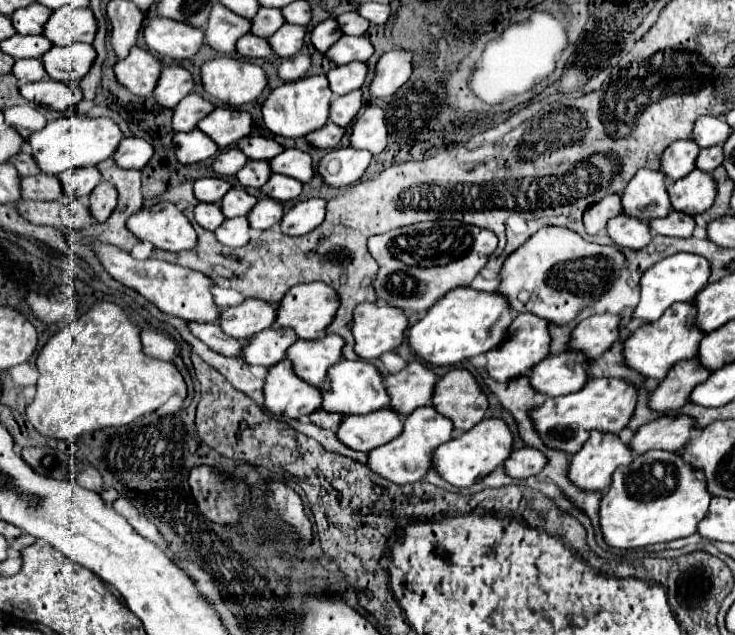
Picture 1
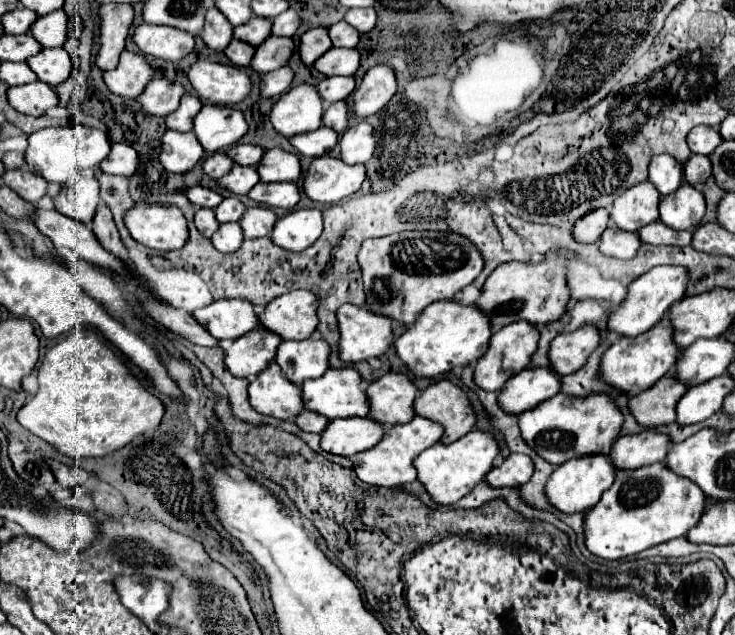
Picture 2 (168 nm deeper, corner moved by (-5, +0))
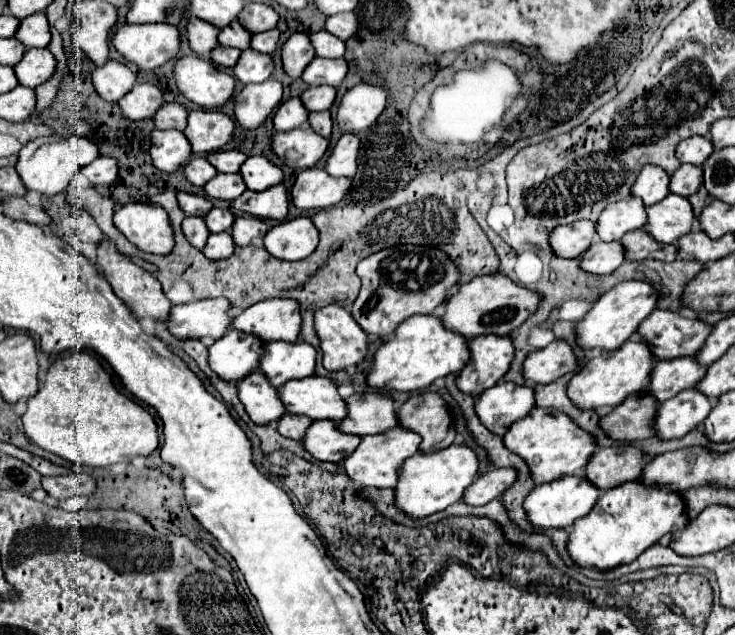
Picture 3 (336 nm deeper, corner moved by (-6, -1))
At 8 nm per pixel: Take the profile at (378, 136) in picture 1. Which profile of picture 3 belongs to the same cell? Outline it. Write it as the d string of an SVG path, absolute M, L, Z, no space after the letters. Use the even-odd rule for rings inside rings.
M344 133L326 163L326 171L334 177L352 177L358 167L358 153L360 139L354 133Z

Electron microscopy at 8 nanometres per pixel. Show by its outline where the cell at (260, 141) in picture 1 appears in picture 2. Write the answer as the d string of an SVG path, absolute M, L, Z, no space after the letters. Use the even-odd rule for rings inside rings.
M237 144L225 150L225 154L239 166L255 166L255 162L259 162L263 152L265 150L261 146L253 146L253 144Z

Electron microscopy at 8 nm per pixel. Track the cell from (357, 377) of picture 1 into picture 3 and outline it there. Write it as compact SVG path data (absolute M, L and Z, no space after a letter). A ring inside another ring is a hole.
M328 377L292 379L282 385L280 399L288 413L306 415L310 419L340 421L348 413L344 399L338 395L338 385Z

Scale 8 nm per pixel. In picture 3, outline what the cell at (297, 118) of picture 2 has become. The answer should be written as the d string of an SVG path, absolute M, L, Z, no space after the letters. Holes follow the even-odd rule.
M292 97L278 107L278 111L274 115L274 129L292 131L292 129L304 127L304 125L308 125L308 115L310 115L310 111L304 107L304 103L300 103L300 97Z

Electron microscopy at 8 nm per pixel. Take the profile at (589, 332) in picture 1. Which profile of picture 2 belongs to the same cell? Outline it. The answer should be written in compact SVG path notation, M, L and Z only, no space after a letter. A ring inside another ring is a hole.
M581 326L573 332L559 334L547 352L549 368L559 376L573 374L587 362L589 354L599 346L599 340L601 336L595 326Z

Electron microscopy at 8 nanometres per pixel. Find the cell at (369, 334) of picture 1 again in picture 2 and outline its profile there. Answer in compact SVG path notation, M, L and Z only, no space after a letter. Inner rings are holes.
M343 304L337 310L339 322L339 358L343 362L361 362L381 356L393 342L391 318L371 314L365 306Z

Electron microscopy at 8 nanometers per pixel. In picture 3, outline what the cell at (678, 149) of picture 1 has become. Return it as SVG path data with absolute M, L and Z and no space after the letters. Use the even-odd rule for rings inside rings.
M646 165L640 171L636 183L632 185L632 195L640 197L644 205L654 205L670 193L668 183L670 183L670 175L662 167Z

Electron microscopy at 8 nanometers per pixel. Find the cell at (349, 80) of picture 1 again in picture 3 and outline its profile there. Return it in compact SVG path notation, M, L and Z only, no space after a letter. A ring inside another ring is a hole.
M310 87L302 93L302 101L308 111L326 111L336 99L336 87Z

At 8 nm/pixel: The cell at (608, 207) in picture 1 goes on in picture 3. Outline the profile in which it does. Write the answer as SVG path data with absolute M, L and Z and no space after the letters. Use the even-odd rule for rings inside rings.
M580 219L570 225L560 225L550 233L550 245L556 255L572 259L580 257L596 239L596 223Z

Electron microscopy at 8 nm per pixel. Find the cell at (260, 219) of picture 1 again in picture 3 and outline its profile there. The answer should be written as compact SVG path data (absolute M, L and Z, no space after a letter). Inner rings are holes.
M238 215L232 225L232 237L236 245L248 245L254 237L264 237L266 231L266 221L254 219L252 215Z

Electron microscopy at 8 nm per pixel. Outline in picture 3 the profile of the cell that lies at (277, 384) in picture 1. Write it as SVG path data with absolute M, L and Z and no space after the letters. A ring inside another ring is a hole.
M260 371L250 373L248 379L238 383L238 399L256 425L268 425L284 415L284 403L280 403L278 389L272 387L268 379L260 375Z

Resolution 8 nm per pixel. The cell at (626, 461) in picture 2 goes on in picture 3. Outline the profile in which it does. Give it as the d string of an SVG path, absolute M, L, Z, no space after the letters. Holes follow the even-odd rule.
M614 445L596 451L588 465L586 477L602 491L626 481L634 481L642 475L646 455L634 445Z

